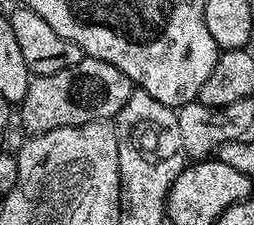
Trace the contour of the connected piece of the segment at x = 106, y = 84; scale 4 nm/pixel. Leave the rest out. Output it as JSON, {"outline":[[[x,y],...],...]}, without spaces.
{"outline":[[[85,56],[74,67],[32,77],[26,99],[22,99],[18,106],[20,125],[25,129],[25,134],[35,135],[54,131],[58,127],[112,121],[118,111],[126,107],[126,99],[130,99],[133,88],[132,80],[118,71],[118,67],[102,59]]]}

